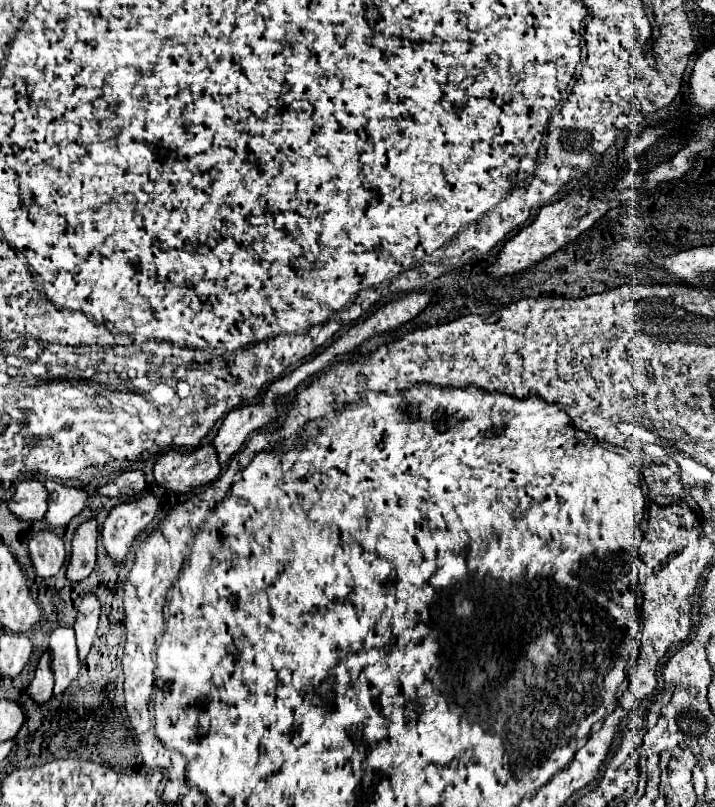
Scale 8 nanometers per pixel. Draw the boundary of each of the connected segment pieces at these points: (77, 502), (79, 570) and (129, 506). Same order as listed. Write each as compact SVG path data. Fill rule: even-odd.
M46 480L44 486L48 490L48 512L44 516L44 522L52 528L66 526L84 508L84 502L88 498L86 492L68 488L52 480Z
M88 520L78 526L72 538L72 552L70 552L70 562L66 568L66 578L70 582L80 582L90 576L96 564L96 540L98 540L98 530L96 530L96 520Z
M154 496L118 504L102 528L102 544L116 564L124 564L136 536L154 520L160 502Z

